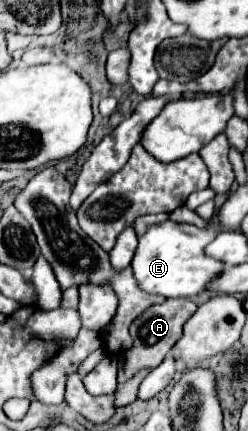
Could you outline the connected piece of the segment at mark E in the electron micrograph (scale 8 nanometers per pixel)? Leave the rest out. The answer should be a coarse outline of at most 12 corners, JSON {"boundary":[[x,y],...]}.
{"boundary":[[164,221],[132,259],[140,289],[206,291],[226,265],[204,247],[210,227]]}

